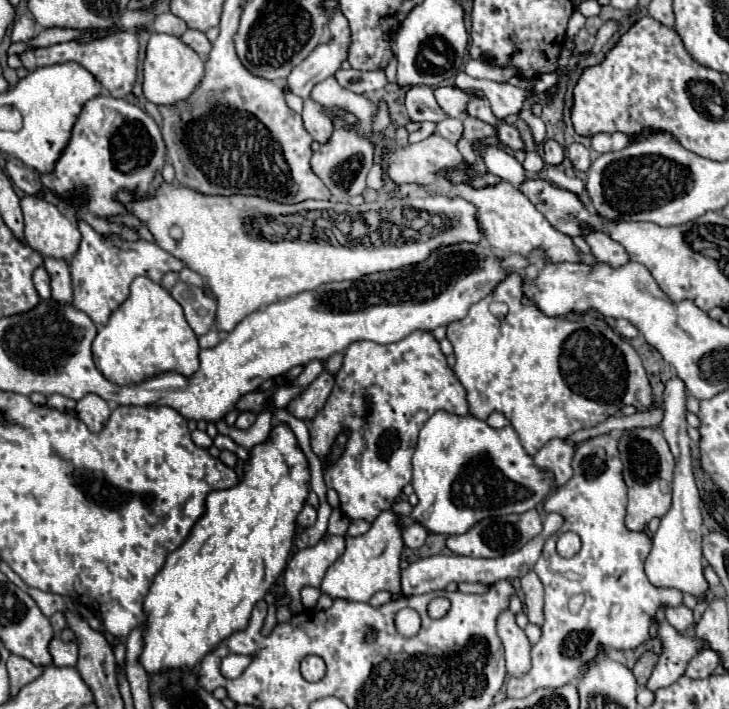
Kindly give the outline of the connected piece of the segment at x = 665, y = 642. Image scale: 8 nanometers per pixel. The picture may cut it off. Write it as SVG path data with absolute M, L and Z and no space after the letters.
M666 620L658 622L658 636L662 640L662 654L646 684L646 688L650 690L666 688L676 682L686 672L686 666L694 658L694 654L706 648L706 642L694 636L680 634Z

